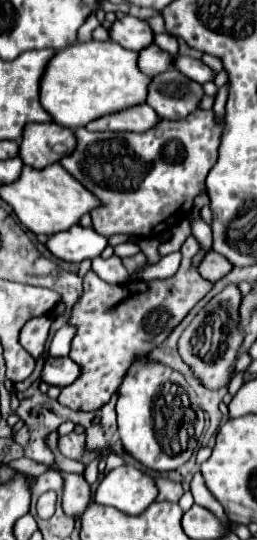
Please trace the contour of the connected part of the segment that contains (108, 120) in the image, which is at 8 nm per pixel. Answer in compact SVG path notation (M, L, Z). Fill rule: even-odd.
M138 105L122 113L106 115L86 125L88 131L114 131L114 133L146 133L160 121L158 113L150 105Z

